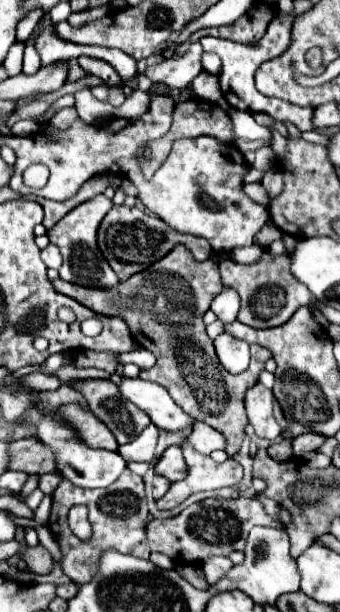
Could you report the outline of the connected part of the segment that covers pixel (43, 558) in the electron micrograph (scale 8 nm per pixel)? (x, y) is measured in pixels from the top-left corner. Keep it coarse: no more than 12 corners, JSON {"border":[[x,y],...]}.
{"border":[[43,545],[27,547],[23,559],[31,573],[47,575],[53,557]]}

